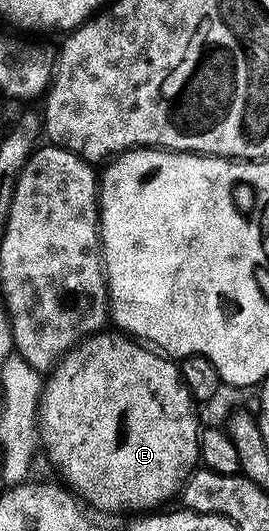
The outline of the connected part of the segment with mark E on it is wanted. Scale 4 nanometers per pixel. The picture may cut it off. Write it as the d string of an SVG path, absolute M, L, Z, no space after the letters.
M112 331L81 338L47 372L40 392L38 443L60 470L59 478L94 510L152 513L163 508L160 506L167 499L179 496L180 488L200 463L198 404L186 389L179 366L167 354Z

